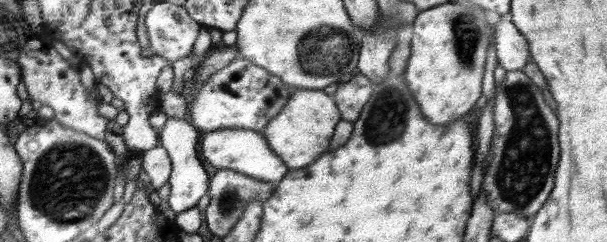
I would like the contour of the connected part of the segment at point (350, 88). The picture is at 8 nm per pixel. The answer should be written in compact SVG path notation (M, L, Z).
M359 73L353 76L353 80L340 84L333 95L339 106L340 115L345 121L355 122L360 118L365 104L372 98L372 88L375 86L373 80Z

